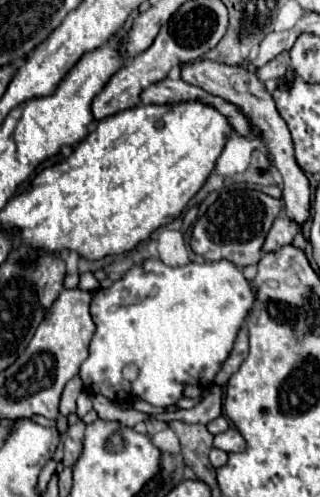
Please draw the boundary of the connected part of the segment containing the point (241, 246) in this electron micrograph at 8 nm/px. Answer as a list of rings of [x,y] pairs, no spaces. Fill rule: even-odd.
[[[251,189],[225,191],[207,209],[207,213],[195,223],[193,237],[191,237],[191,249],[197,255],[205,257],[207,261],[227,259],[235,263],[237,267],[253,265],[261,259],[263,241],[275,217],[281,213],[281,207],[283,207],[281,199],[273,199],[261,191],[251,191]]]

